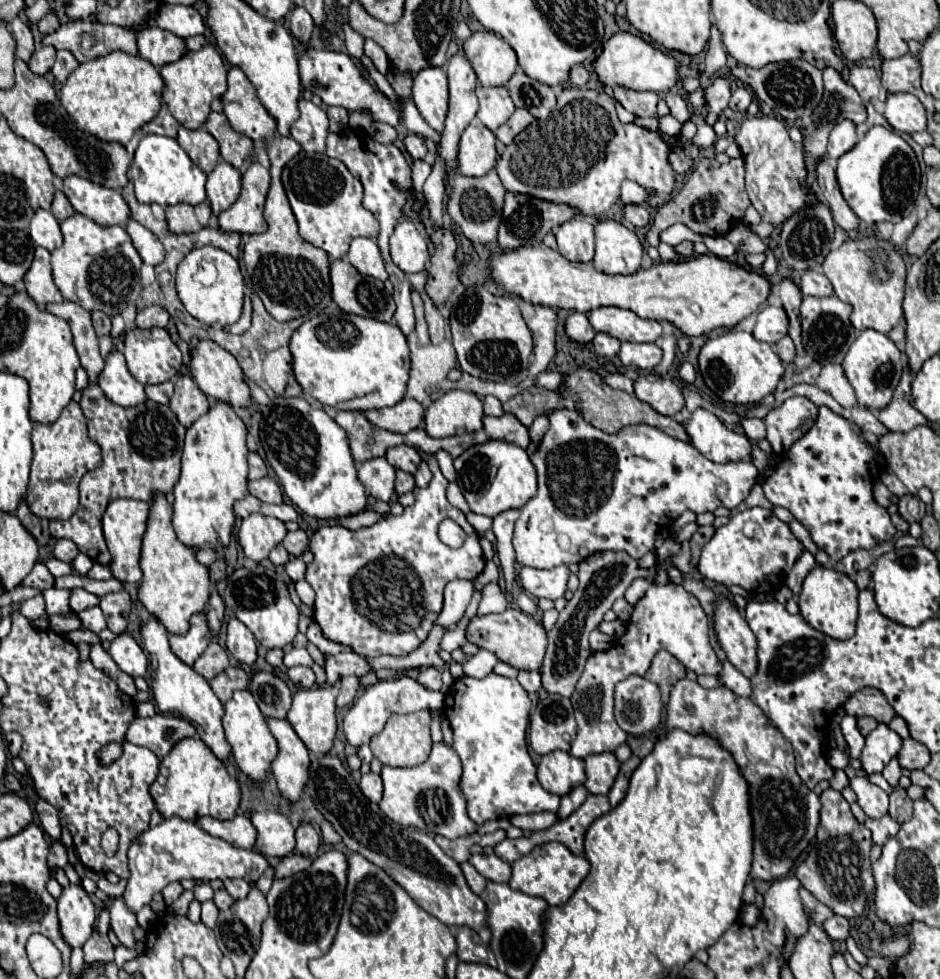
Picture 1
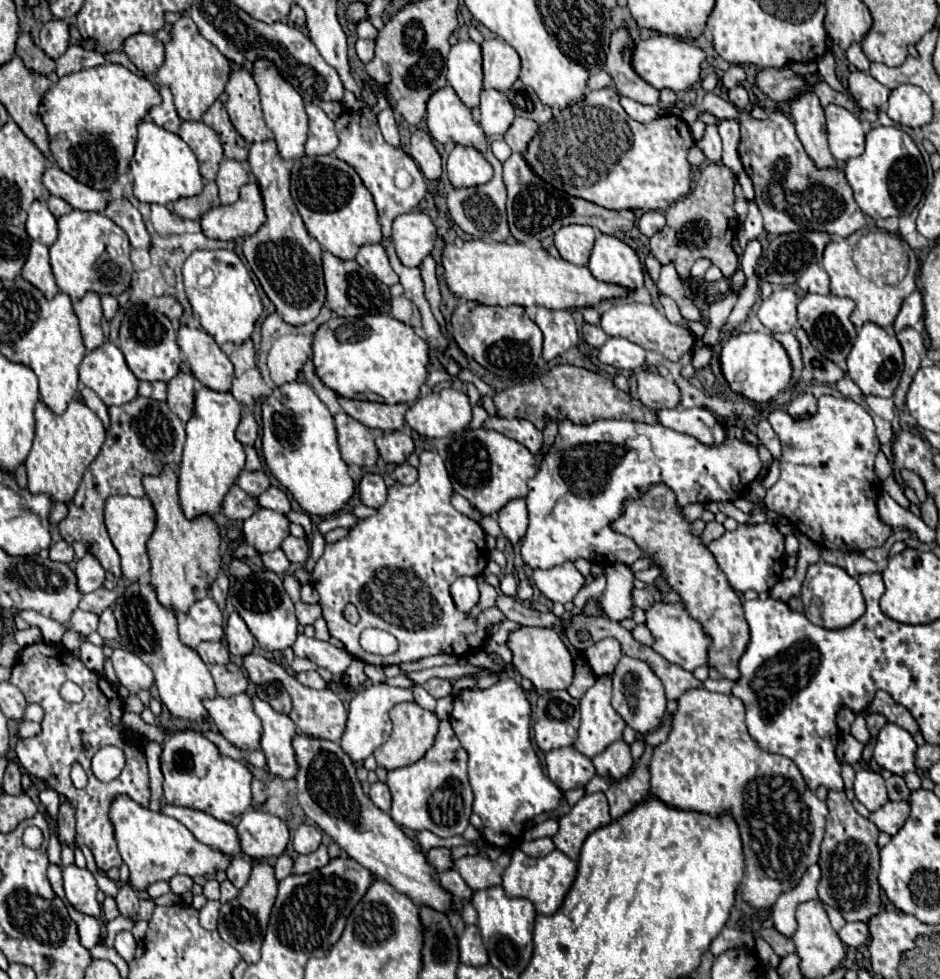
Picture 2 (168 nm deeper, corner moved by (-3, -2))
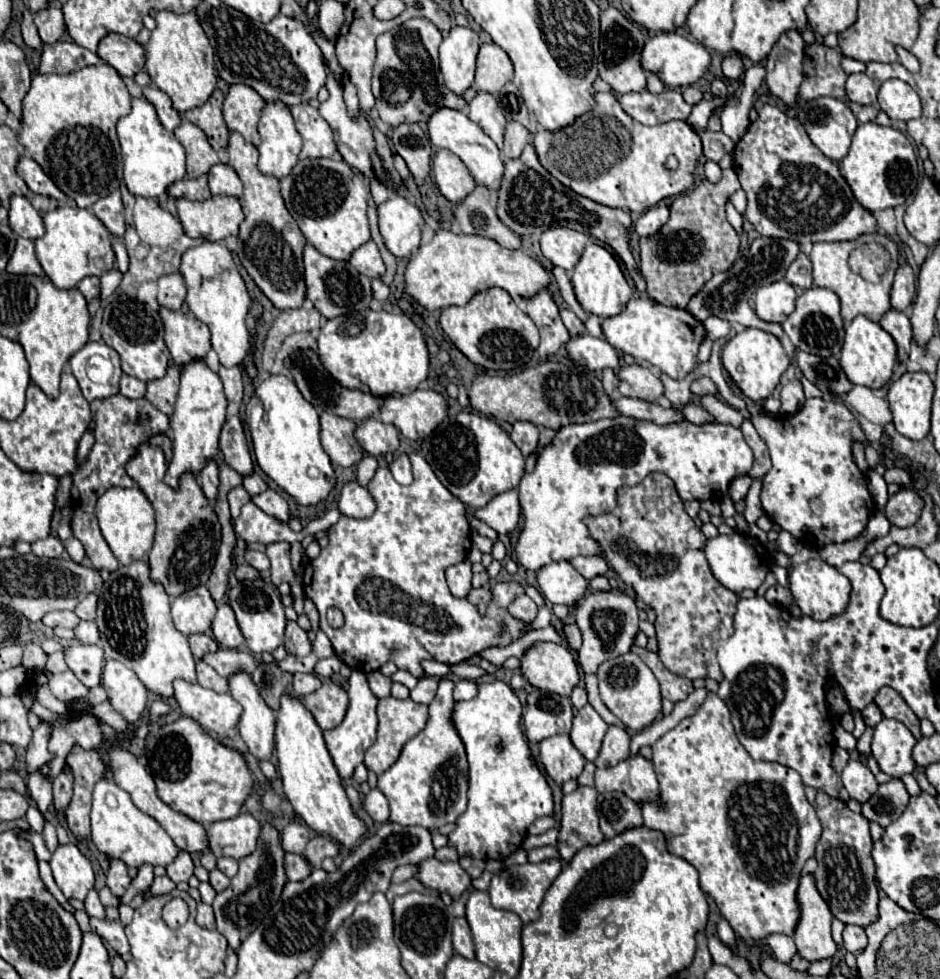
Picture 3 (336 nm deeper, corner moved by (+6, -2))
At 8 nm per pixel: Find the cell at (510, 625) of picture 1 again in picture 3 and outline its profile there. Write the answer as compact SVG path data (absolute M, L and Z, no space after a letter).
M555 642L531 644L521 656L521 672L531 686L561 696L569 696L579 684L575 656L567 646Z

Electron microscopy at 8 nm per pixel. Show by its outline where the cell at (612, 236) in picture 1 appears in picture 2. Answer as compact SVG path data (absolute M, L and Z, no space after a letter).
M598 234L588 270L596 280L618 284L632 292L644 286L644 270L638 254L616 236Z

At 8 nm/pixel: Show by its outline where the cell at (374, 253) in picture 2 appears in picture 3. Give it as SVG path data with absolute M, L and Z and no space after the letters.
M373 240L365 242L361 248L357 248L351 258L349 258L349 264L363 276L369 276L369 278L381 278L385 274L385 264L381 260L381 254L375 246Z

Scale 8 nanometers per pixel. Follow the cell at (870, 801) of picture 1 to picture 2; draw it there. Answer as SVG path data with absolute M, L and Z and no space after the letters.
M862 768L856 772L856 780L854 780L854 792L856 798L870 810L878 810L880 806L884 806L888 802L888 794L886 794L886 786L884 786L884 778L876 772L872 772L870 768Z

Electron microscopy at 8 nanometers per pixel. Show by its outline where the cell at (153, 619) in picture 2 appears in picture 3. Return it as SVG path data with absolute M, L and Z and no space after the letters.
M141 560L119 566L115 572L109 574L109 580L99 590L99 608L97 608L97 626L101 632L101 646L105 652L105 658L113 658L119 662L125 662L131 670L137 672L141 682L151 690L153 694L161 696L163 700L173 698L173 680L181 678L191 684L197 682L195 672L195 660L187 644L187 636L183 636L179 630L175 630L169 614L169 596L163 590L161 584L153 584L149 578L149 566Z

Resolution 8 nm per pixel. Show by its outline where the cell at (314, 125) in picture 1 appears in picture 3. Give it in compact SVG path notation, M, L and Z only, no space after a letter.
M299 104L291 108L297 132L303 138L303 148L299 158L331 158L335 150L331 126L321 118L317 108L311 104Z

